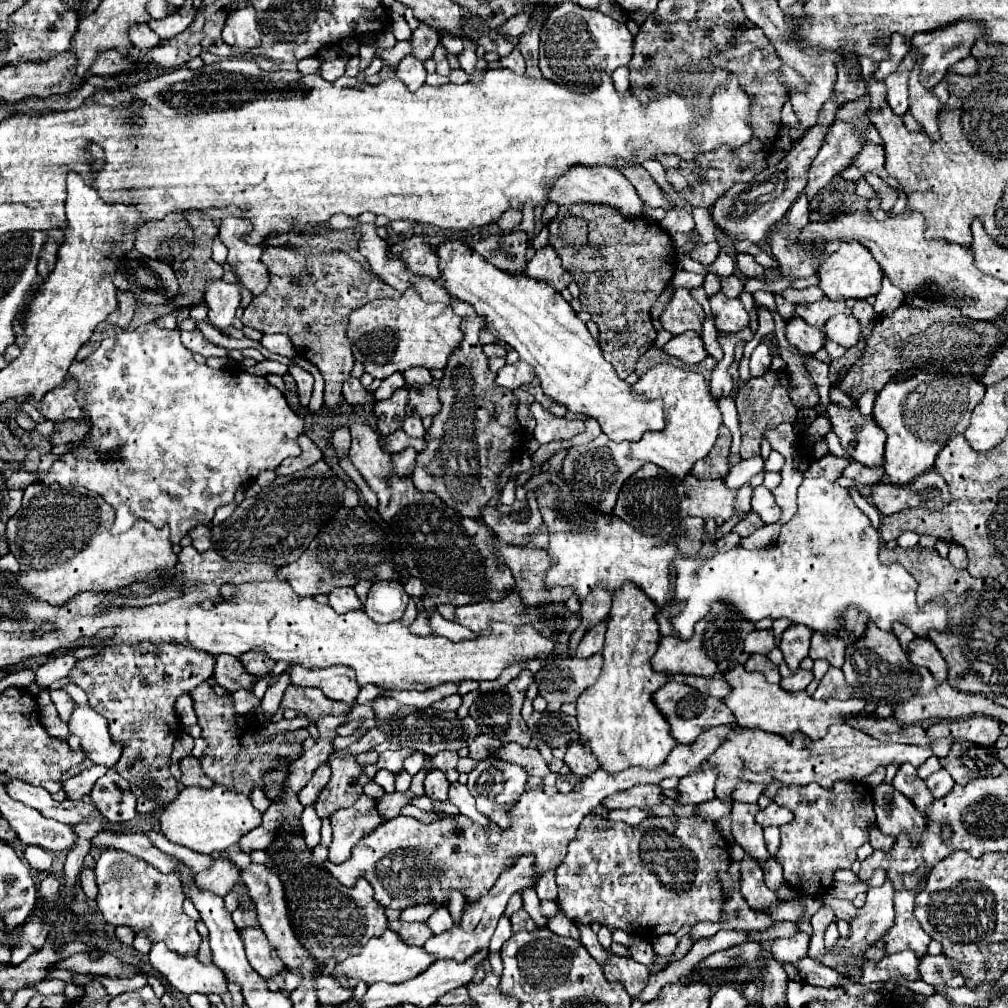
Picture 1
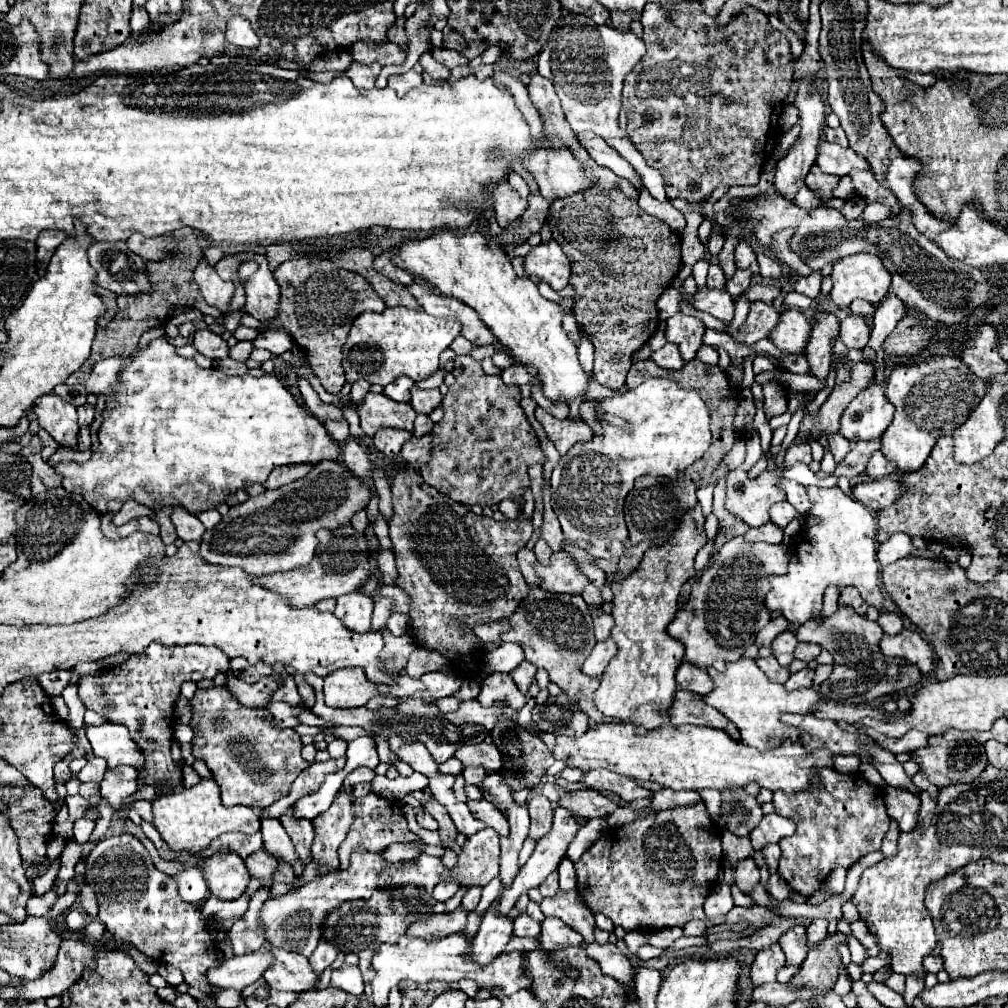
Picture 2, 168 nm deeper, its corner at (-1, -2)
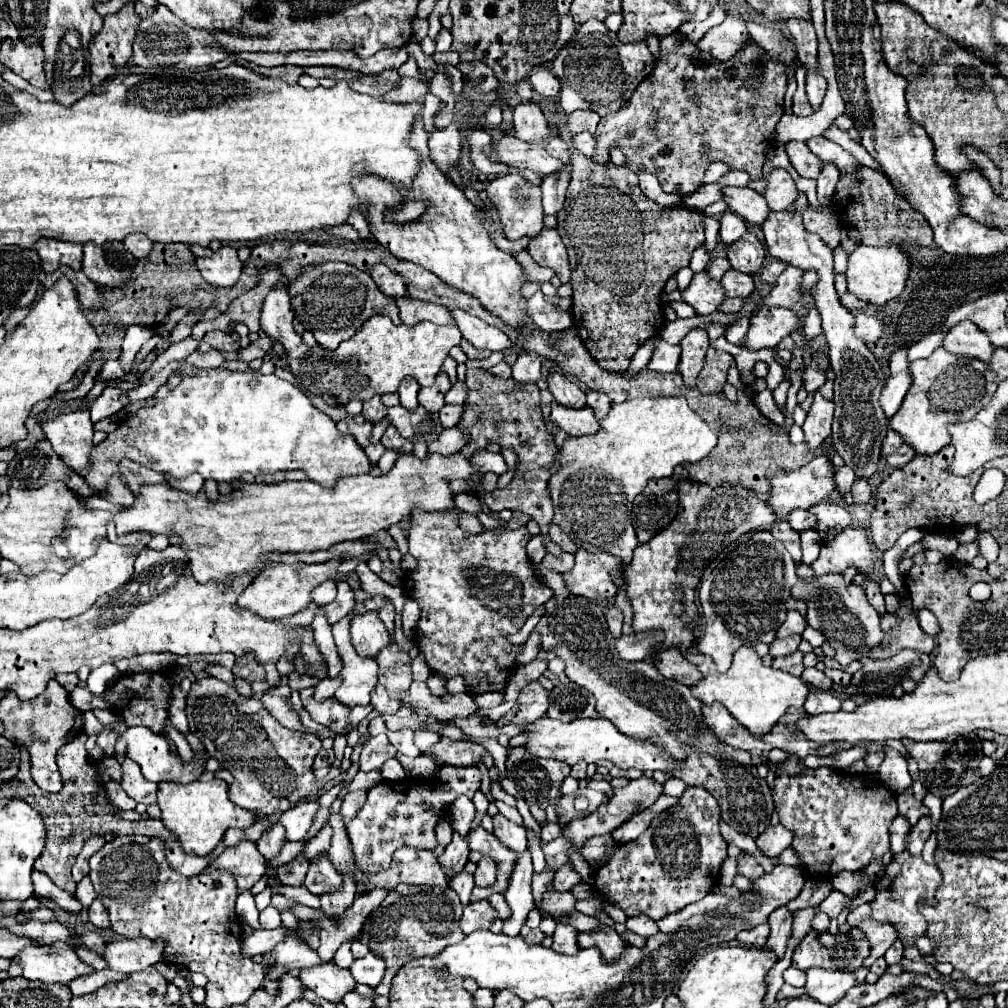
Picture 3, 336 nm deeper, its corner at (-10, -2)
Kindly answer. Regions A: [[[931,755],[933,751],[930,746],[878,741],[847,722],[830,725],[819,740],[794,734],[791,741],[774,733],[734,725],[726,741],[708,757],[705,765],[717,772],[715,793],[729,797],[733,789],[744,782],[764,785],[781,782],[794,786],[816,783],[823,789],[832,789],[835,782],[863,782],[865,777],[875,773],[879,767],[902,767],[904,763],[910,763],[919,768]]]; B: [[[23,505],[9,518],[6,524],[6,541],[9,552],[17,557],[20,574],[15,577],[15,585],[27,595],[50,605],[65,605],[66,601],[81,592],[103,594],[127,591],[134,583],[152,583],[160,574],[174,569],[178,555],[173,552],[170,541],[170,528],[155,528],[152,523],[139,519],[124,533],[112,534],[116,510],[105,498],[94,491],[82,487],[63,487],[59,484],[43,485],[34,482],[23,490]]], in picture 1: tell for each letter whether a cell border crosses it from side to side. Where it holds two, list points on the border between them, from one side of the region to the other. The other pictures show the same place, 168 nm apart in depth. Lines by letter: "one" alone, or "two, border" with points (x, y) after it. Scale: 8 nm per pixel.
A: one
B: one

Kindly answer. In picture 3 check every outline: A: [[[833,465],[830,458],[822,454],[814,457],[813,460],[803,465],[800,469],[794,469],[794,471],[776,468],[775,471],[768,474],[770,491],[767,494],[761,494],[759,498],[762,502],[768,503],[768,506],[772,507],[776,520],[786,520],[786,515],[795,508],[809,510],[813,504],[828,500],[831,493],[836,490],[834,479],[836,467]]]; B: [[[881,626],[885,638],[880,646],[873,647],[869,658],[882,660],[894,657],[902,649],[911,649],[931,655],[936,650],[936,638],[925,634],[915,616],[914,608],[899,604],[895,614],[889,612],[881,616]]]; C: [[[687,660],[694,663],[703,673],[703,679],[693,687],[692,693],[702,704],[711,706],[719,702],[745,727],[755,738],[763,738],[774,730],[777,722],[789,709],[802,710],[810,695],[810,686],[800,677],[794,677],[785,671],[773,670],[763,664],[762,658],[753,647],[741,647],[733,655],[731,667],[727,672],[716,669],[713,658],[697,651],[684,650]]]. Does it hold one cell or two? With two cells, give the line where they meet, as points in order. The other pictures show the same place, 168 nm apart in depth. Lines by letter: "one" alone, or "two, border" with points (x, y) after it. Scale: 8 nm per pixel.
A: one
B: one
C: one

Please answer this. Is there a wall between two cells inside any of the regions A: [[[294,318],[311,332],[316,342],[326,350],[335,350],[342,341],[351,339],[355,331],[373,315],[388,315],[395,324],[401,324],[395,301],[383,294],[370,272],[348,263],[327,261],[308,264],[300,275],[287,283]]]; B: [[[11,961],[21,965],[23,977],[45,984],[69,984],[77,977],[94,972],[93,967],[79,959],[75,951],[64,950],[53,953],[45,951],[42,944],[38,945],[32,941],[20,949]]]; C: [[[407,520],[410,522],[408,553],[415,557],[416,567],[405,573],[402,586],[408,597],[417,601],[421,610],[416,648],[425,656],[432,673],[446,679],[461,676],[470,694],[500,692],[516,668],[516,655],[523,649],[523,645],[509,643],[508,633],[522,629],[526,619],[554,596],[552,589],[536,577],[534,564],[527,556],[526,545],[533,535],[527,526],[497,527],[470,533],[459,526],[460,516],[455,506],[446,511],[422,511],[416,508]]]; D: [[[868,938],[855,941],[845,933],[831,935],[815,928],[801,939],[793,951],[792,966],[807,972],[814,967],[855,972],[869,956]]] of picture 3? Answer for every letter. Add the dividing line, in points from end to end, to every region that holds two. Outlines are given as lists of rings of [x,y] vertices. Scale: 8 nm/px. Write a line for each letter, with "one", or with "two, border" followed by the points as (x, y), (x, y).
A: one
B: one
C: one
D: one

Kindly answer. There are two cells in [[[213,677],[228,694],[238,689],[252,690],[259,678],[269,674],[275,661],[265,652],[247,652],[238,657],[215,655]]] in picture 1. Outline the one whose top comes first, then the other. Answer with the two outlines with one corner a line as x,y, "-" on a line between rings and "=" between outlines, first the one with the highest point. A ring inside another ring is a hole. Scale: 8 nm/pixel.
247,652
238,659
241,660
245,671
258,679
269,674
275,666
275,661
270,659
269,654
265,652
=
220,654
215,655
214,659
213,677
228,694
236,692
238,689
252,690
254,688
258,678
245,671
238,657

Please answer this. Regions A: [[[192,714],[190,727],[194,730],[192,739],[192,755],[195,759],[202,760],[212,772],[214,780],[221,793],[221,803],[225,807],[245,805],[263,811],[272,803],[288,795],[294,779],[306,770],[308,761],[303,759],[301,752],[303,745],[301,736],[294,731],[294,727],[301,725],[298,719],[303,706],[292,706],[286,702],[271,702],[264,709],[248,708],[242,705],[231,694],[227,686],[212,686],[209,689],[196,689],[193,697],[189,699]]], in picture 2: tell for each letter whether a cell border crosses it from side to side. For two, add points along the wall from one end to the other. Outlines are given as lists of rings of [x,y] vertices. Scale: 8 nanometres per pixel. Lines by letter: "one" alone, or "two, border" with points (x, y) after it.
A: two, border (267, 708), (276, 725), (292, 728)

